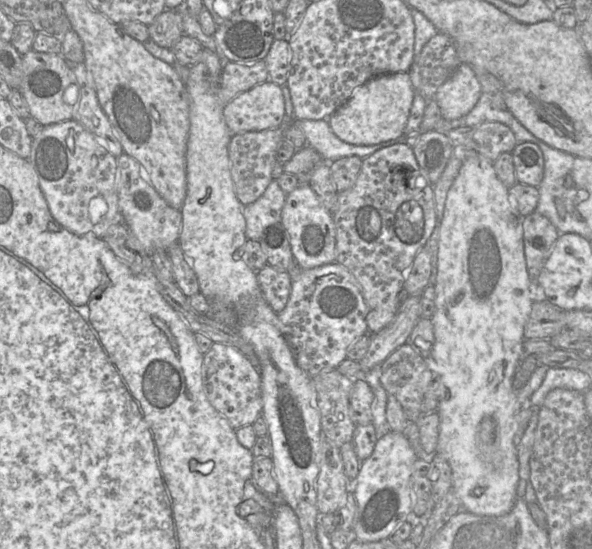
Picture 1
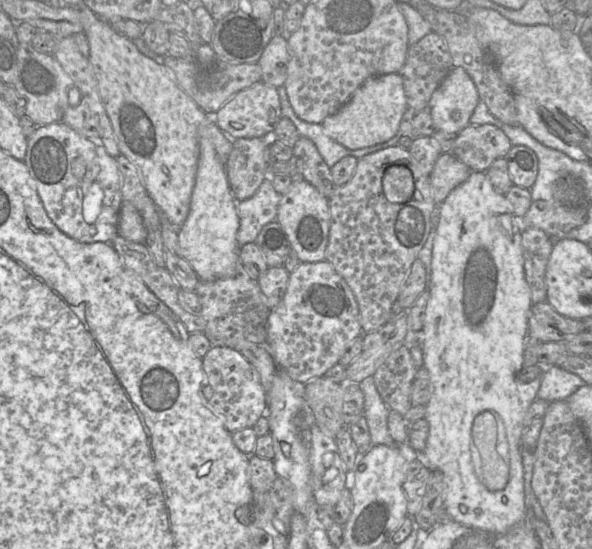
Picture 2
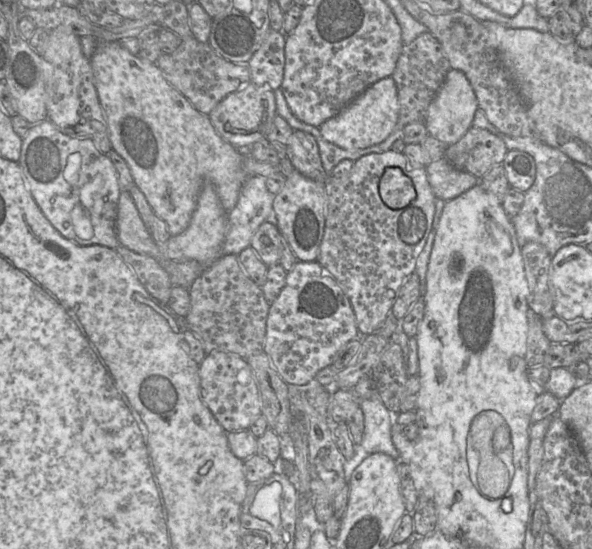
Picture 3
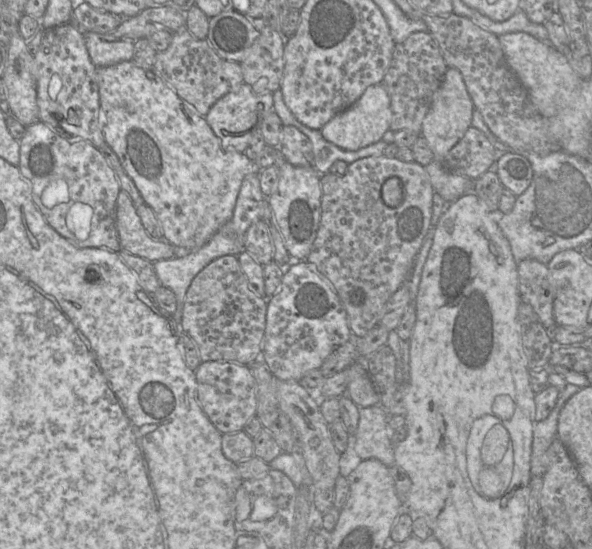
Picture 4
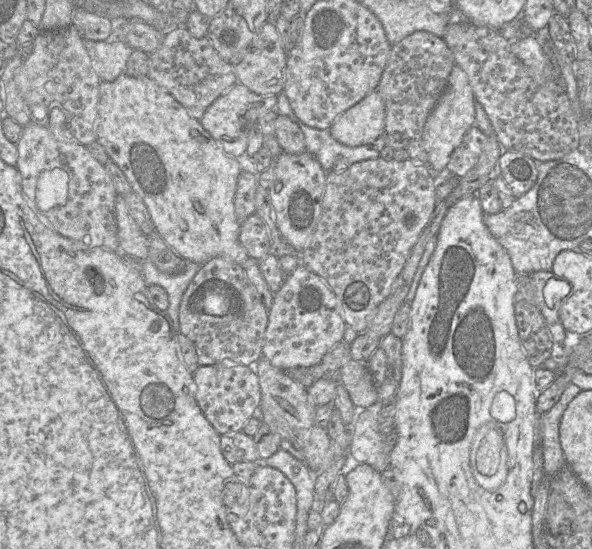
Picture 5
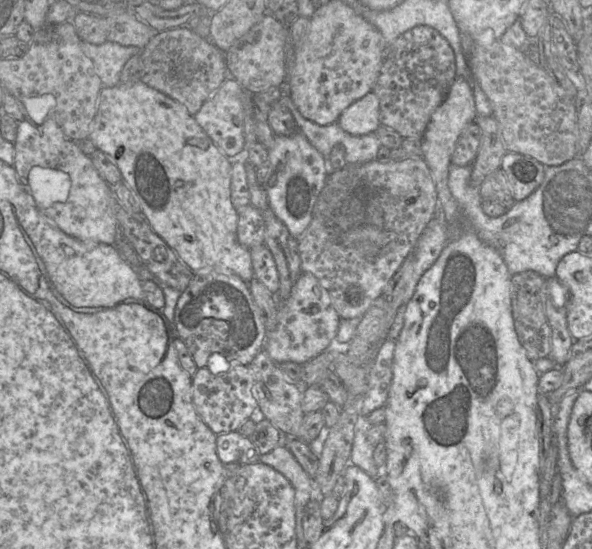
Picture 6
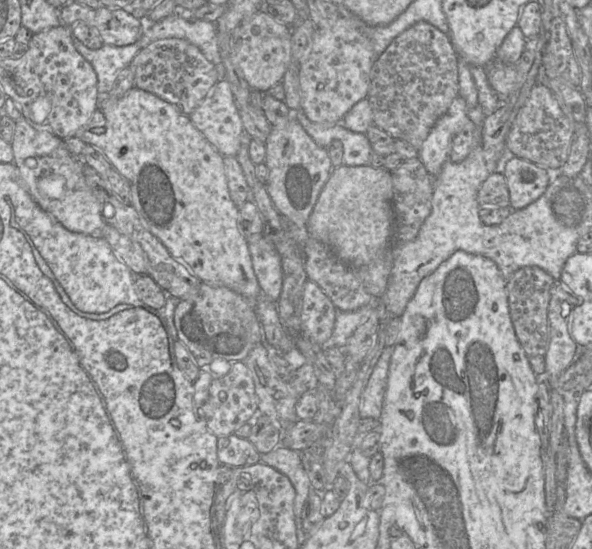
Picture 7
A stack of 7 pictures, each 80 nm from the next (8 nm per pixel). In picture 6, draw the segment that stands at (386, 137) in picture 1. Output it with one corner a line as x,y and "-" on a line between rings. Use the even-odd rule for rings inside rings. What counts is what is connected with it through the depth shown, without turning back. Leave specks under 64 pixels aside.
373,91
346,108
336,122
351,135
374,133
380,126
379,100

